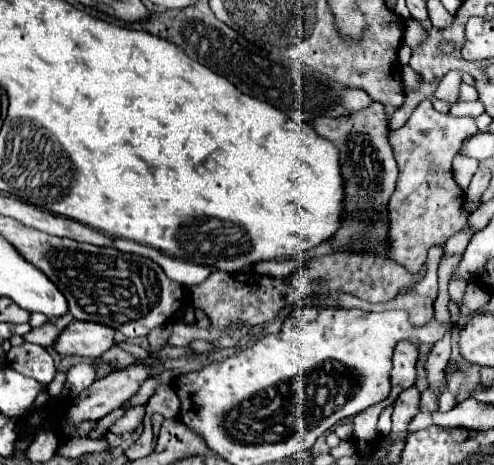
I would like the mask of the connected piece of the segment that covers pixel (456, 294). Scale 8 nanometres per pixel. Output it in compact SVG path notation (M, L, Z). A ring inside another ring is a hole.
M452 281L450 283L450 299L456 303L456 307L462 305L464 293L466 293L466 283L460 283L460 281Z

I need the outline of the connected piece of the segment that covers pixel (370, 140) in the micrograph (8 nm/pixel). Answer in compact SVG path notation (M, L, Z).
M372 103L366 109L350 113L346 119L318 117L310 125L318 129L318 135L332 141L340 151L340 171L344 179L344 209L342 225L328 243L332 251L354 251L354 253L374 253L388 257L390 251L390 219L388 201L396 187L398 167L392 157L392 147L388 143L388 115L380 103Z

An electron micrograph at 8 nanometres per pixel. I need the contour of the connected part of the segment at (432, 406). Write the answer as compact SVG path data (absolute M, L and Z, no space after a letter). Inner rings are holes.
M426 389L426 391L422 391L420 409L436 411L436 407L438 407L438 391L436 391L436 389Z

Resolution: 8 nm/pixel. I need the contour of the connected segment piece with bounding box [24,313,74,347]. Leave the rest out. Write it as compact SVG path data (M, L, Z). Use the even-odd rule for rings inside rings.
M68 313L68 315L62 315L62 317L54 319L54 321L48 321L46 325L42 325L42 327L38 327L38 329L32 329L30 333L26 333L26 335L24 335L24 341L36 343L36 345L40 345L40 347L52 345L52 343L58 339L58 335L66 329L66 325L70 325L72 321L74 321L74 317L72 317L70 313Z

